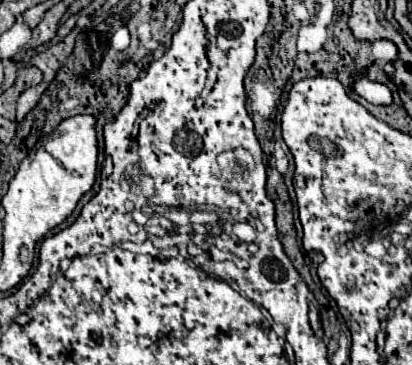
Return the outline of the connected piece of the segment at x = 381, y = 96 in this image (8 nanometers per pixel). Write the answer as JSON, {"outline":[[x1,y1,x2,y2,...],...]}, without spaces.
{"outline":[[366,73,354,75,352,89,372,105,392,105,392,91,384,83,368,79]]}

